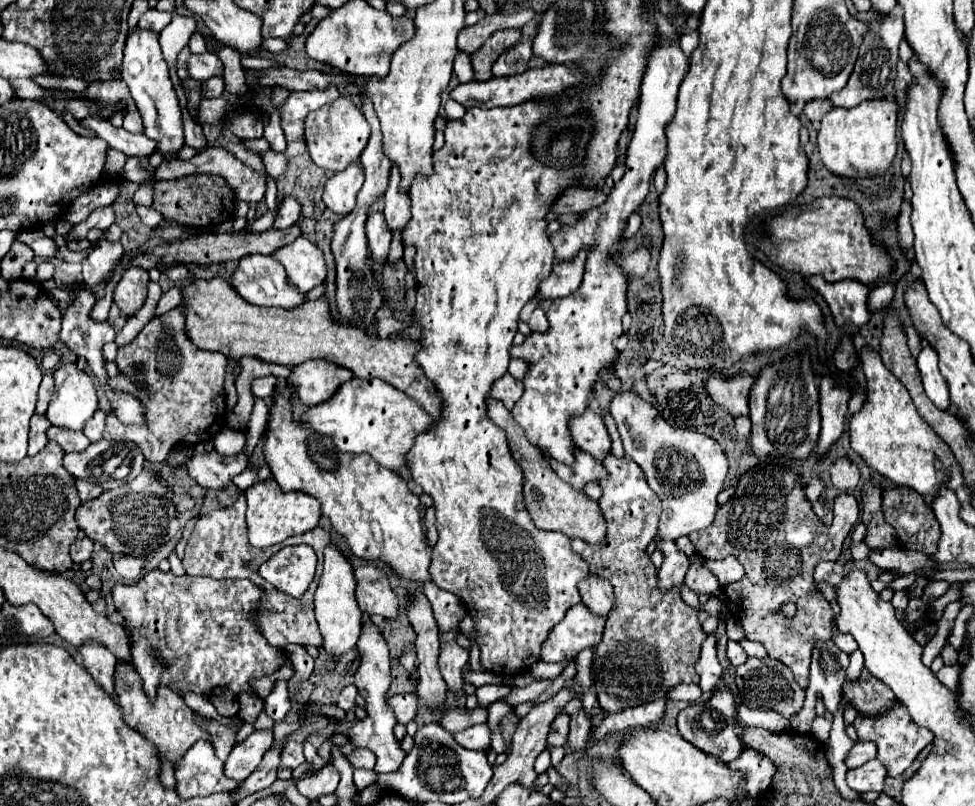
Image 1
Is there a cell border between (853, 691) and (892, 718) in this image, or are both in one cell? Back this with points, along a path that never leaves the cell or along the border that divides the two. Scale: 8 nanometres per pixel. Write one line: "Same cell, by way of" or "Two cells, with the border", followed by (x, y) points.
Two cells, with the border (858, 712), (864, 713), (865, 715), (879, 714), (880, 712), (882, 712), (882, 710), (890, 709), (890, 706), (893, 706), (896, 700)

